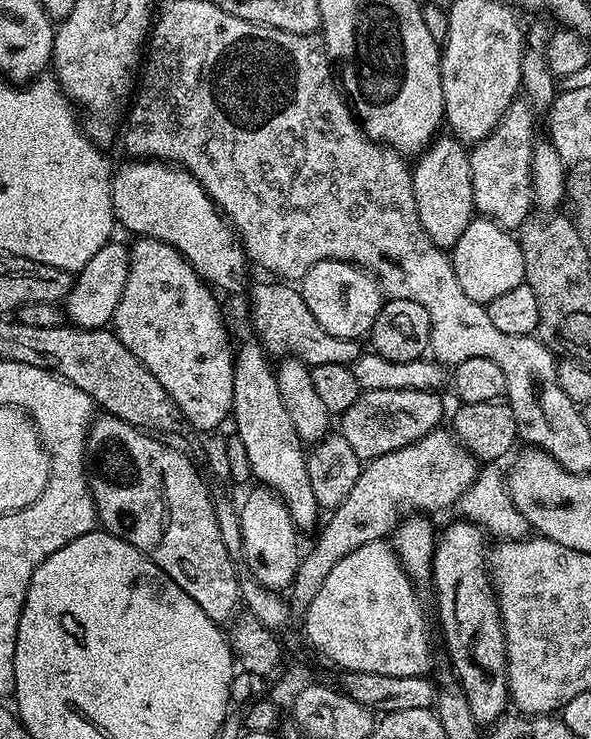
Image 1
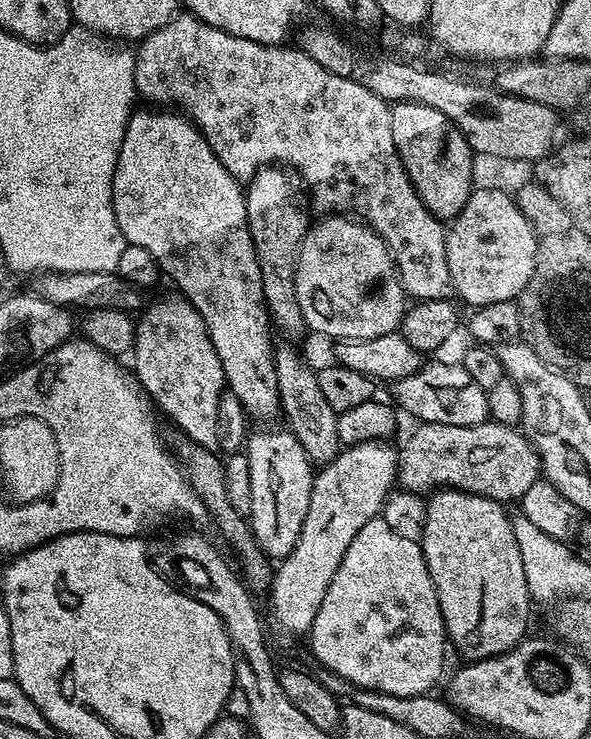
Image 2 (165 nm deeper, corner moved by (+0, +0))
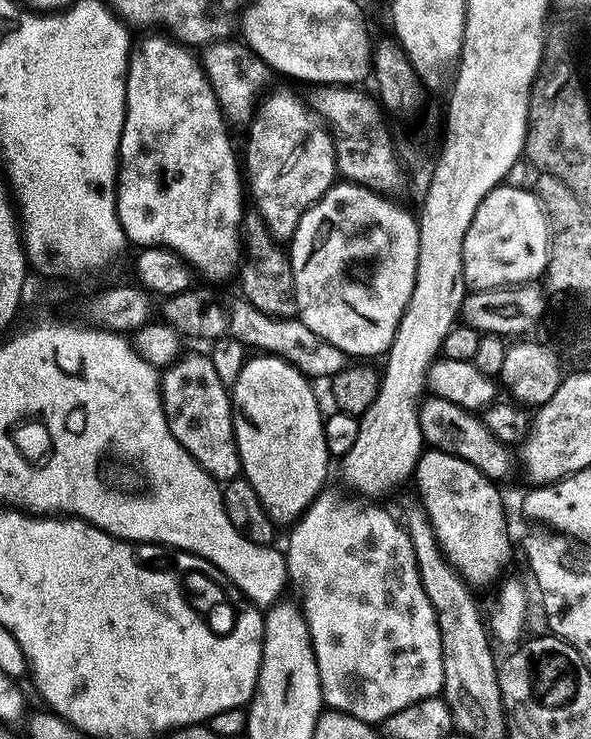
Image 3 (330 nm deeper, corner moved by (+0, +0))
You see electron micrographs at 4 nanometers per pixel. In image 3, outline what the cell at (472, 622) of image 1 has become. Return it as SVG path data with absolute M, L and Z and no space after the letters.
M435 450L421 452L414 473L415 484L420 495L419 503L428 515L436 541L453 570L477 589L494 583L512 556L504 500L496 489L499 487L470 462Z

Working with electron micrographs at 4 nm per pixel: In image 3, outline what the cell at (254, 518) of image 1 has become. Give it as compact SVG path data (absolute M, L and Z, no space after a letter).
M256 354L245 359L238 378L230 386L232 397L232 425L234 438L240 455L240 470L243 479L254 486L258 498L273 524L295 525L304 515L316 497L325 491L324 479L328 476L328 447L324 433L325 413L320 412L320 404L316 401L316 392L312 389L313 381L304 376L281 356Z

